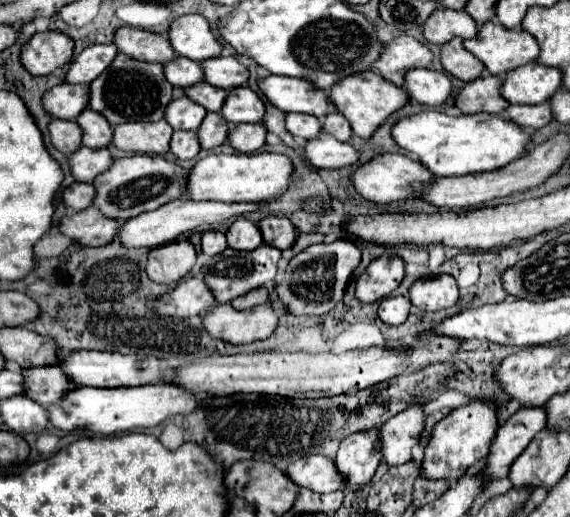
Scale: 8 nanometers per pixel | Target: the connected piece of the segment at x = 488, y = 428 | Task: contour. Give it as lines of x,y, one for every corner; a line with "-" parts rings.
471,399
467,405
453,409
433,429
431,443
425,447
425,457
421,463
423,475
429,479
459,479
467,473
467,469
487,459
497,429
497,403
493,399

